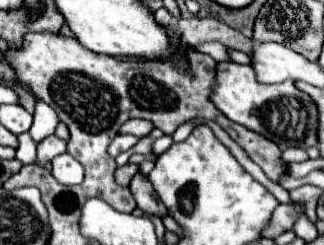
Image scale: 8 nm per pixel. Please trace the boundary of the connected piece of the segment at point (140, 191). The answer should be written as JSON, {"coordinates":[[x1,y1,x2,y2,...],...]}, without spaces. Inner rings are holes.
{"coordinates":[[137,172,131,180,131,194,137,202,137,206,145,212,145,214,157,214,157,216,165,216,165,204,155,196,153,184,149,182,149,178,141,172]]}

